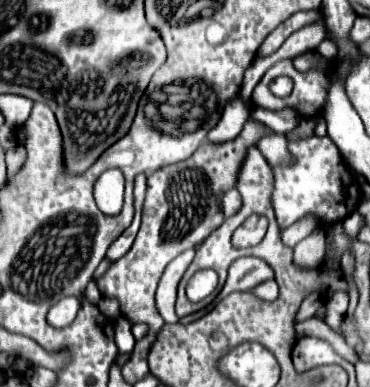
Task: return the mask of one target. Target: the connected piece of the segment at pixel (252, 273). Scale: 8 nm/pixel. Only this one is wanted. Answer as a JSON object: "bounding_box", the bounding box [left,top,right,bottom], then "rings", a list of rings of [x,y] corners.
{"bounding_box":[220,258,274,298],"rings":[[[238,258],[232,262],[228,270],[228,280],[224,284],[224,290],[220,292],[220,298],[226,298],[232,292],[246,292],[254,286],[274,278],[274,270],[260,258]]]}

